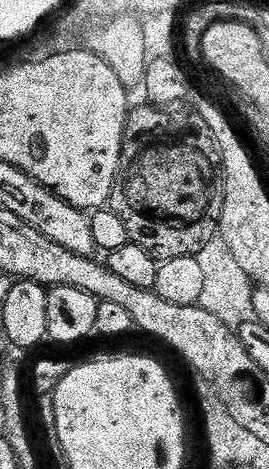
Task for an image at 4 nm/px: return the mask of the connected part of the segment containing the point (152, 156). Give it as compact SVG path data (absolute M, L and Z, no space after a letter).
M160 105L133 106L128 112L120 171L112 186L110 209L122 217L129 240L150 252L158 261L197 256L211 238L218 235L224 199L220 152L202 117L195 113L165 109Z

